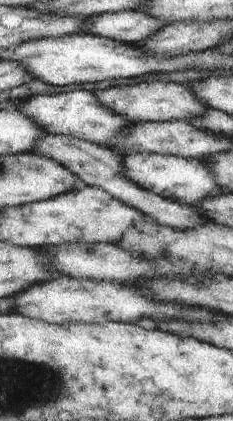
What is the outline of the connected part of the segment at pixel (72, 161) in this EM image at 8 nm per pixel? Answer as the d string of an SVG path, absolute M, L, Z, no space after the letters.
M43 131L42 139L40 139L39 142L35 144L34 152L30 153L52 159L54 160L54 162L65 166L68 170L70 170L70 172L72 172L72 174L75 174L77 180L81 183L105 190L106 192L108 192L108 194L110 194L110 196L116 197L124 204L138 209L146 217L150 217L154 222L162 224L162 226L185 229L190 228L196 223L202 224L206 222L206 218L199 215L194 206L181 205L177 202L174 202L172 199L167 199L163 196L154 194L152 191L142 188L140 185L133 183L130 179L125 177L123 173L123 157L118 156L116 153L113 152L112 149L109 149L108 147L103 147L99 144L94 144L73 136L57 135L54 133Z

